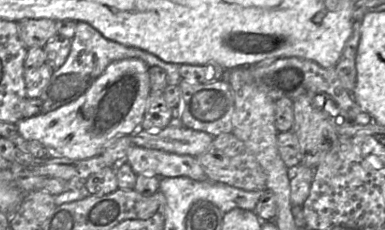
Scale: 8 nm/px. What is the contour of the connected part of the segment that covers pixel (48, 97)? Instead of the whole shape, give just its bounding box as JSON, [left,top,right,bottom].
[40,21,181,114]

